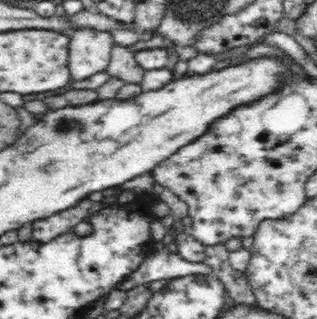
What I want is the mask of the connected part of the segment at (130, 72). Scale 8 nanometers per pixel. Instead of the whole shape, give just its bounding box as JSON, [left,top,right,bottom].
[107,43,146,84]

